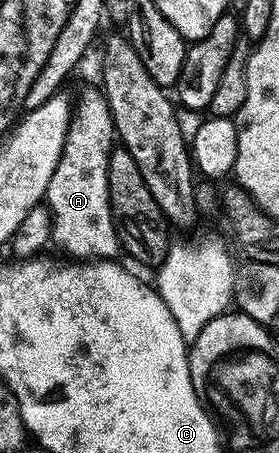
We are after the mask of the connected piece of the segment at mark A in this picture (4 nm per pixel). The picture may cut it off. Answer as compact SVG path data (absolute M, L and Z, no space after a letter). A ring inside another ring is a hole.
M93 94L93 102L75 102L61 159L55 164L55 172L51 172L51 184L47 184L43 199L52 214L52 241L79 260L109 260L119 250L107 188L107 168L109 155L115 149L115 131L109 106L101 106L103 97L104 94L100 98Z

